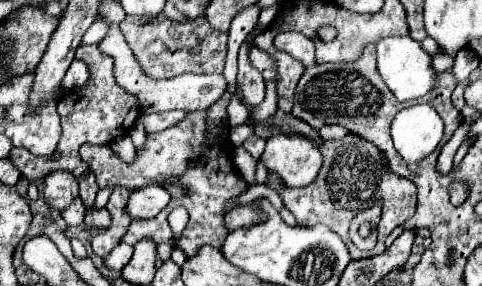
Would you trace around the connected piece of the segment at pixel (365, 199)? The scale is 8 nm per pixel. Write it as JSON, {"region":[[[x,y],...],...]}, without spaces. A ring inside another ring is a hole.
{"region":[[[349,133],[349,135],[345,135],[341,139],[333,139],[333,141],[323,141],[323,143],[313,141],[313,143],[323,153],[323,165],[321,165],[317,179],[311,185],[297,187],[297,189],[287,187],[287,185],[283,185],[283,179],[271,171],[269,171],[269,179],[265,185],[279,193],[285,207],[295,215],[299,225],[305,225],[305,227],[329,225],[329,229],[335,231],[343,239],[353,261],[359,261],[365,257],[375,257],[375,255],[383,253],[385,245],[381,239],[379,239],[379,245],[375,245],[375,249],[359,251],[349,239],[349,223],[359,211],[369,209],[375,203],[381,203],[381,207],[393,205],[393,219],[395,217],[409,219],[415,213],[415,203],[417,203],[415,183],[411,179],[403,179],[397,173],[393,173],[387,163],[385,153],[379,151],[371,141],[367,141],[355,133]],[[359,173],[363,173],[363,185],[359,183],[359,177],[361,177]]]}

